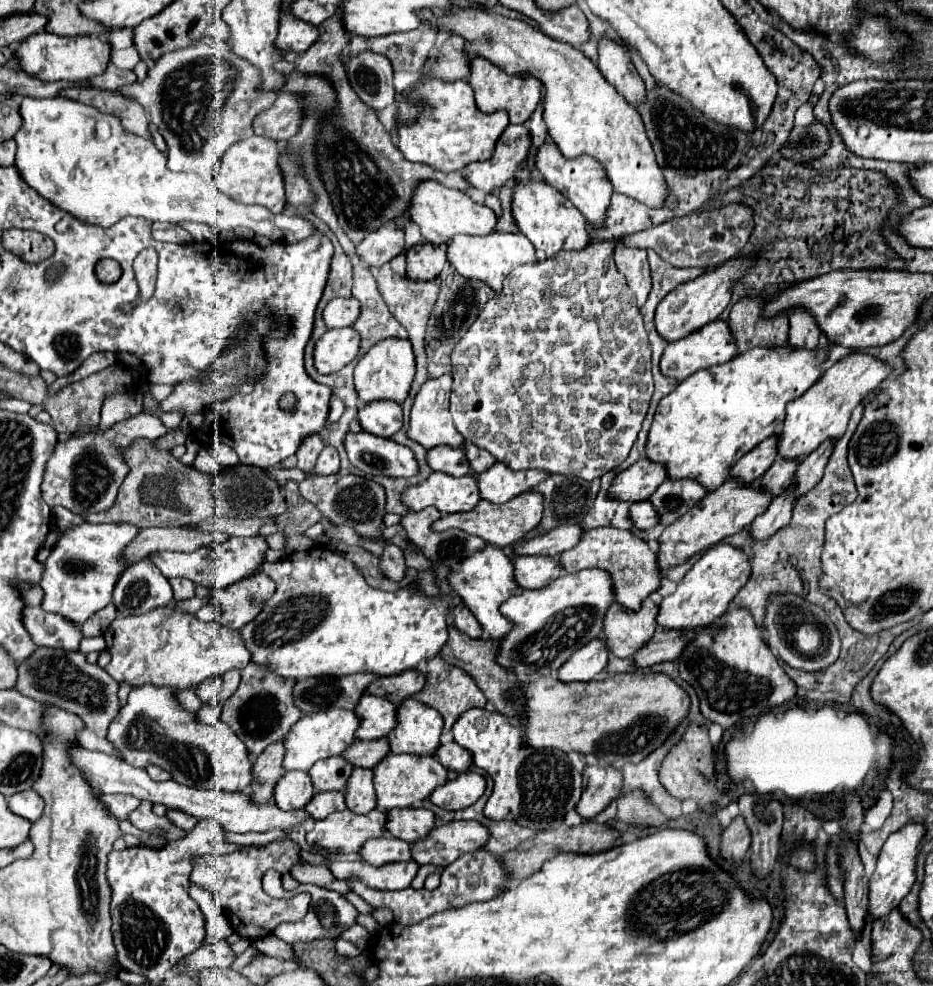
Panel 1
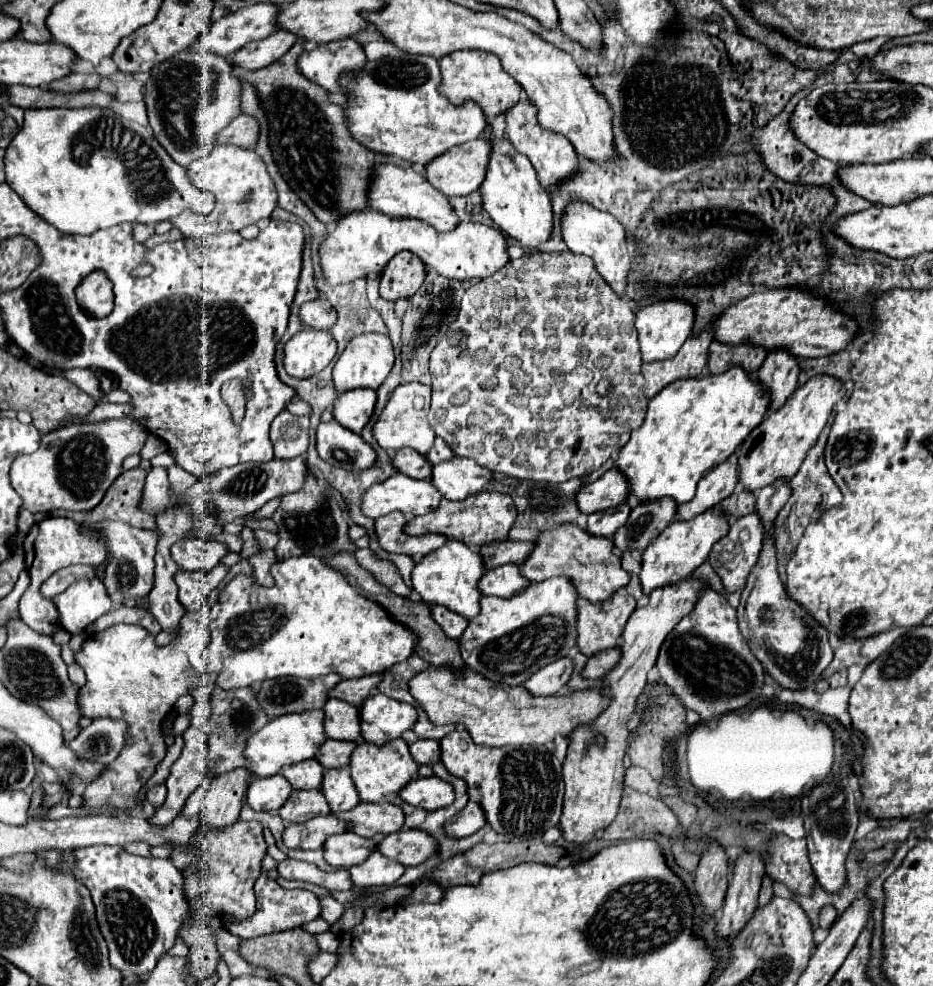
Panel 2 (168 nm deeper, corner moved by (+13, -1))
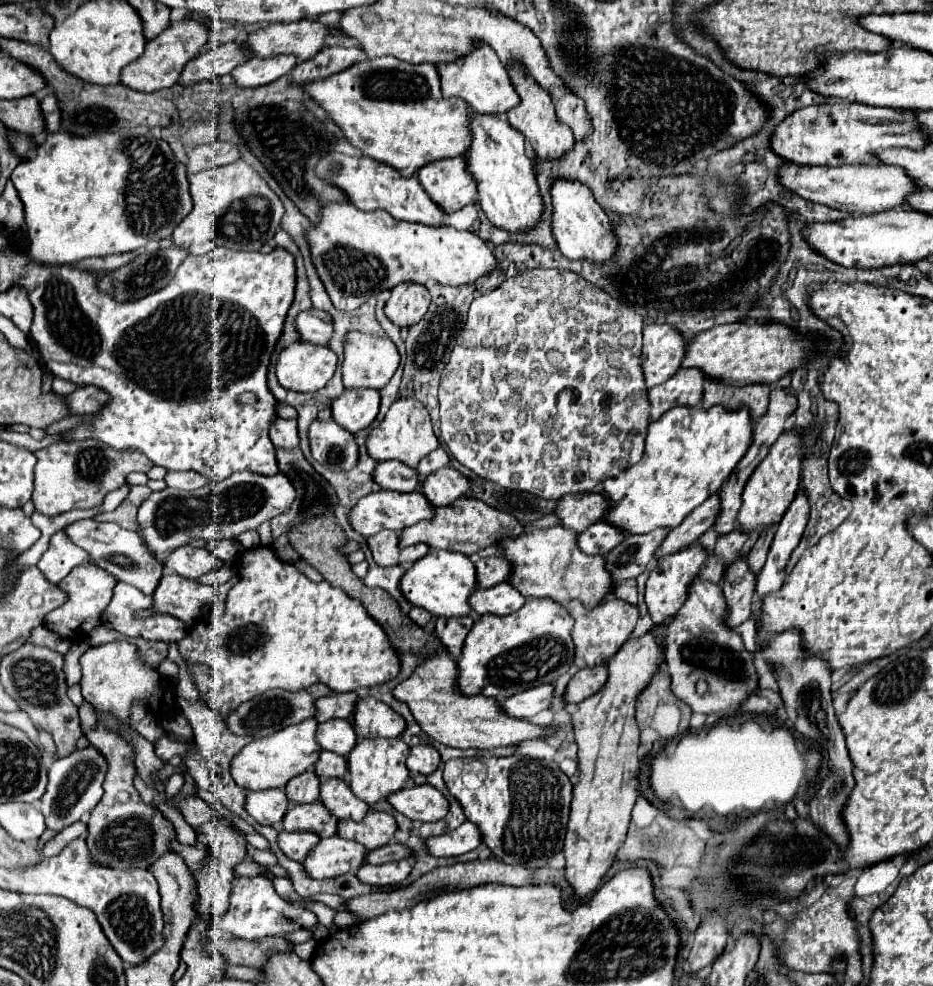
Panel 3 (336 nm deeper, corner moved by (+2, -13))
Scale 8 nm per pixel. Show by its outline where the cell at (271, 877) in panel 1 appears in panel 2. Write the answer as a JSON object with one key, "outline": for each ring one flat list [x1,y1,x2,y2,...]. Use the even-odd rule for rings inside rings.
{"outline":[[263,873,255,881,255,895,257,895,257,911,247,921,233,921,233,919,221,917,223,927,241,939,253,939,253,937,277,933,277,931,289,931,321,917,321,899,315,893,307,889,283,889,273,879,269,879,267,873]]}

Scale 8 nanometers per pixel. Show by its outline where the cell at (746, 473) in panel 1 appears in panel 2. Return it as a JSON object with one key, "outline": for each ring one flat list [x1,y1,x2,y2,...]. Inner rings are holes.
{"outline":[[731,455,725,463,709,471,697,485,697,493,689,503,683,503,677,509,677,519,693,519,695,515,717,507,721,499,729,497,739,483,739,463,737,455]]}

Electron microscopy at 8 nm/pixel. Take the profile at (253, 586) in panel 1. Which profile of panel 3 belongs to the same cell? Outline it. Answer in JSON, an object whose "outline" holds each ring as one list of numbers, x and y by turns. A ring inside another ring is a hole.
{"outline":[[164,573,152,595,154,605,148,611,136,611,140,617,148,617,150,611,168,613,188,625,192,625,204,605,214,599,214,587,200,585,194,579,184,579,176,573]]}

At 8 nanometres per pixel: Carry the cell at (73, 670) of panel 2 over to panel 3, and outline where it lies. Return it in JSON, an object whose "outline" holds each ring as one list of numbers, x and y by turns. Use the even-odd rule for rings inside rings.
{"outline":[[84,701,82,706,78,709,78,714,81,721,83,735,86,736,87,733,96,725,97,718,95,711,88,702]]}

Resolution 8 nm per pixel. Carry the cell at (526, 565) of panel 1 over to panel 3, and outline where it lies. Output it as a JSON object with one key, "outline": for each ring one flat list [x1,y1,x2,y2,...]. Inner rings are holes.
{"outline":[[500,583,494,585,490,589,476,589,470,597,470,607,472,611,476,611,478,615,510,615,514,611,518,611,524,605,524,597,508,583]]}

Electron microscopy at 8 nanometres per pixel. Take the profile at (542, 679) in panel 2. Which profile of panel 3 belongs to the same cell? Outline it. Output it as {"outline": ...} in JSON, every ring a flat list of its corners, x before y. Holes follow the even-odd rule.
{"outline":[[552,685,532,687,528,691,520,691,520,693,512,695,512,697,508,697,508,699,500,701,500,707,508,717,528,719,528,717,532,717,532,715,536,715,536,713,550,707,552,691,554,691]]}

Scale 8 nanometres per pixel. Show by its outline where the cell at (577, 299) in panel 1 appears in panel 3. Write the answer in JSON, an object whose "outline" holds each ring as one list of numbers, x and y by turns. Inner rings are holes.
{"outline":[[526,269,490,293,480,295,472,301,468,311,468,321,460,333,460,339,452,351,448,365,442,371,442,381,438,389,440,403,440,431,454,459,474,471,478,477,498,483,514,491,526,491,542,499,560,499,568,493,592,491,598,483,608,477,620,475,624,469,632,467,644,451,644,435,648,429,650,403,646,399,644,375,640,371,640,349,642,349,642,319,630,307,612,299,606,291,592,287,580,275,558,269]]}

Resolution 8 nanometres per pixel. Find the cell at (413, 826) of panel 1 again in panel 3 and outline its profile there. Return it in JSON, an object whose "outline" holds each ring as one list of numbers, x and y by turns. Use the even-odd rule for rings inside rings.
{"outline":[[370,811,360,823,356,823,352,819,338,821,338,835,344,839,358,841,368,851,392,841,396,829,398,827,396,827,394,817,388,813,382,813,382,811,374,811,374,813]]}

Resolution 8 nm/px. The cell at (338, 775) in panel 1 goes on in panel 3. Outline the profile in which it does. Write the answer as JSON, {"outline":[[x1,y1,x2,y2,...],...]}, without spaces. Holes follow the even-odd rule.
{"outline":[[306,771,302,775,296,775,292,777,288,783,286,783,286,795,292,803,312,803,312,801,318,801,318,795,320,795,320,779,316,777,314,771]]}

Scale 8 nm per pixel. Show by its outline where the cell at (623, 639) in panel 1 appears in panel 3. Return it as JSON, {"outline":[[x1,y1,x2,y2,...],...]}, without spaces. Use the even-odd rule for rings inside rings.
{"outline":[[616,597,596,605,594,609,586,609,582,603,568,601,568,603,564,603,564,609,574,617,572,641,576,647,576,655,582,657,588,667,594,667,594,665,602,663,604,659,610,659,622,647,622,643,630,637,630,633,636,627,636,621,638,621,638,607,634,607,626,601,620,601]]}

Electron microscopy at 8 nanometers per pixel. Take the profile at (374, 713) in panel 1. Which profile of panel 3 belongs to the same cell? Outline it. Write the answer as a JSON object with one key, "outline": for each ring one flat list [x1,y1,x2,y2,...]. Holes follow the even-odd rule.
{"outline":[[330,719,326,723,320,723,316,729,316,743,332,753,338,755,348,755,348,749,338,749,338,747,354,747,356,745,356,733,352,725,344,719]]}

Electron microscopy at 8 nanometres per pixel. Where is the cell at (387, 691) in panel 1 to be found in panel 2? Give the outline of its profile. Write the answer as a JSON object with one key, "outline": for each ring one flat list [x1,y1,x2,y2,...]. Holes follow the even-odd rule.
{"outline":[[369,675,365,679,343,679,329,691,329,697,339,697,339,699,345,699,345,701,361,707,365,703,365,699,373,691,377,691,381,679,383,679,383,675]]}

